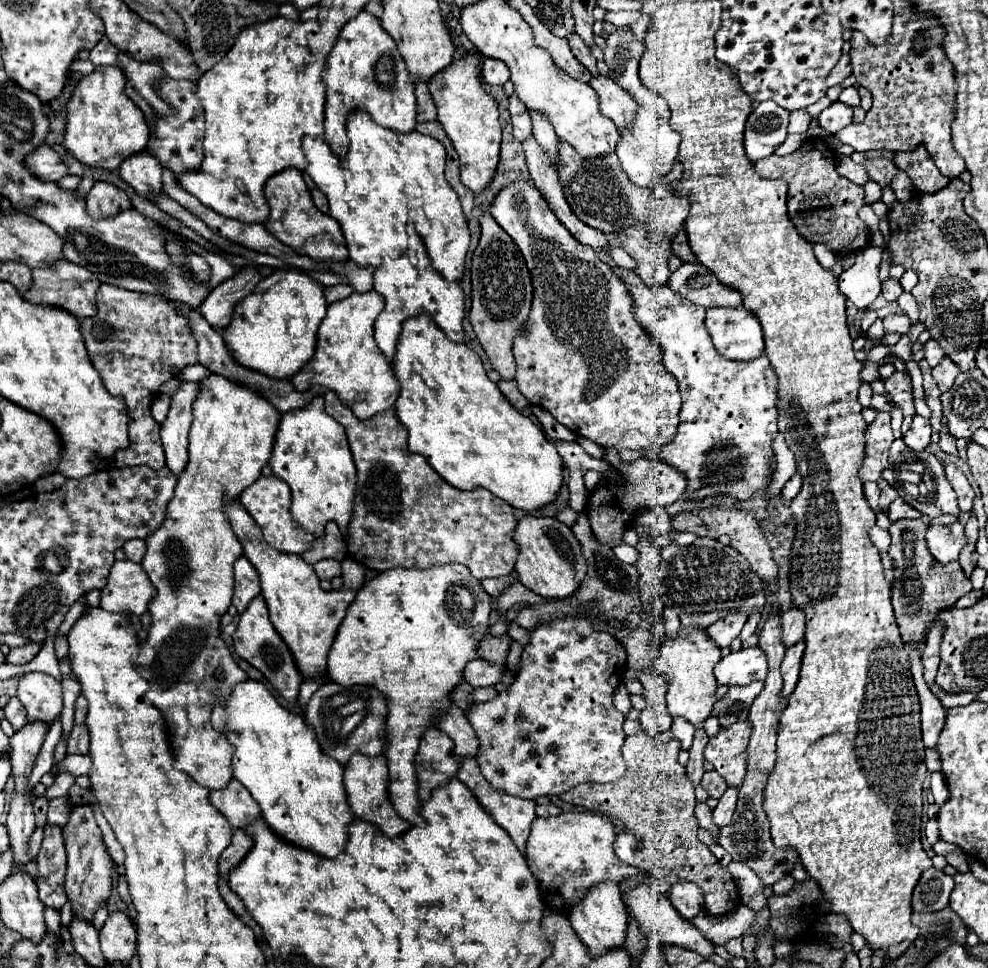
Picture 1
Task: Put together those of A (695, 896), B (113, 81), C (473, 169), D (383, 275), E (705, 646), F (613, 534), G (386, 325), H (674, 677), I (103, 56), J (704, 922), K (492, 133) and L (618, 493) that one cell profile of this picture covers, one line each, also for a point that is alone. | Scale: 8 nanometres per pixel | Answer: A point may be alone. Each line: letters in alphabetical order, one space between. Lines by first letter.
A
B
C K
D G
E H
F L
I
J

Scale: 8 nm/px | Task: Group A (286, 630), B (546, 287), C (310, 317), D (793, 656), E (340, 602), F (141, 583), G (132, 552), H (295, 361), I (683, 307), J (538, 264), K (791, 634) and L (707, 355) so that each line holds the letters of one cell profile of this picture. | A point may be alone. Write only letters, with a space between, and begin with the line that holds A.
A E
B J
C H
D
F
G
I L
K

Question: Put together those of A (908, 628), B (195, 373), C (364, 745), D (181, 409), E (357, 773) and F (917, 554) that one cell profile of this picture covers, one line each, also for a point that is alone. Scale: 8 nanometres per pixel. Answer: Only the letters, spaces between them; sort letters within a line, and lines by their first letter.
A F
B
C
D
E

